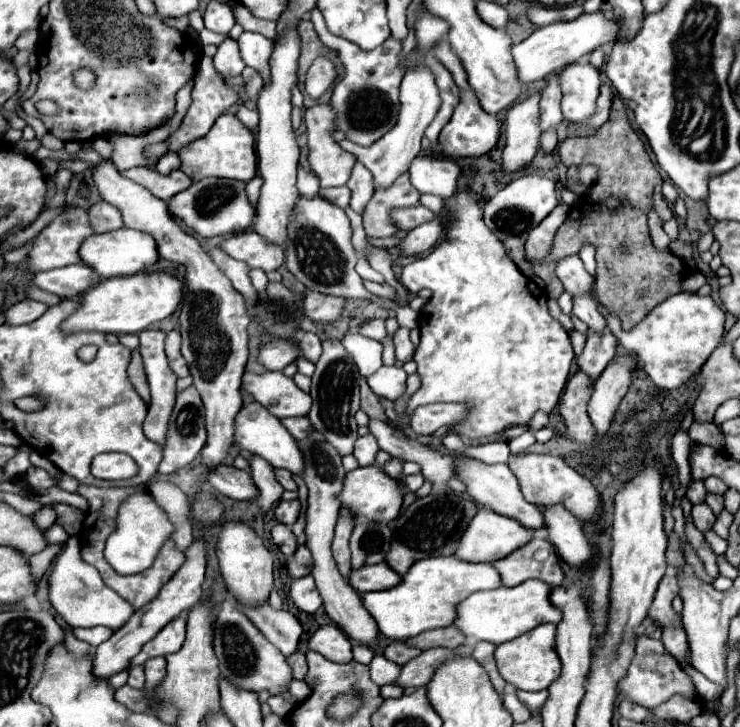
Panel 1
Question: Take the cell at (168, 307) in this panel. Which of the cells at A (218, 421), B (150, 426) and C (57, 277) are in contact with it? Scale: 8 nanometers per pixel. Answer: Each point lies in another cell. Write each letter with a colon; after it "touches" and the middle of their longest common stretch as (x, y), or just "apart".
A: touches (183, 293)
B: touches (147, 328)
C: touches (90, 287)

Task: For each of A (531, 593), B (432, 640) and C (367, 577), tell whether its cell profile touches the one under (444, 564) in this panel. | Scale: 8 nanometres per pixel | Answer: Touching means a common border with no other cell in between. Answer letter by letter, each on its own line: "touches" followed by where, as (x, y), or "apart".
A: touches (468, 596)
B: touches (428, 630)
C: touches (384, 588)

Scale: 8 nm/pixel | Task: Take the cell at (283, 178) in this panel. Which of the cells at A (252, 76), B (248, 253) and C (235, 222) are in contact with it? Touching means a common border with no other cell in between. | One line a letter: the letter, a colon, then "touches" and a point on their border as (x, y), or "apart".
A: touches (258, 97)
B: touches (265, 238)
C: touches (254, 218)

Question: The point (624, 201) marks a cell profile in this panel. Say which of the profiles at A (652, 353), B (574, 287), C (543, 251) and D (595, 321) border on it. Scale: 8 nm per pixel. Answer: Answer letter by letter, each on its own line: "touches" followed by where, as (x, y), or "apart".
A: touches (642, 319)
B: touches (570, 255)
C: touches (565, 216)
D: touches (597, 302)

